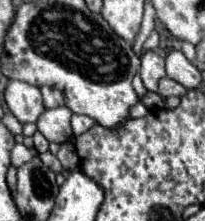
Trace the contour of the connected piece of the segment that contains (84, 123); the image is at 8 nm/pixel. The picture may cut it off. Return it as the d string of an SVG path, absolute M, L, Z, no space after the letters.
M72 115L72 129L74 129L74 135L78 133L84 133L86 129L90 129L90 125L94 125L94 119L88 117L88 115Z

